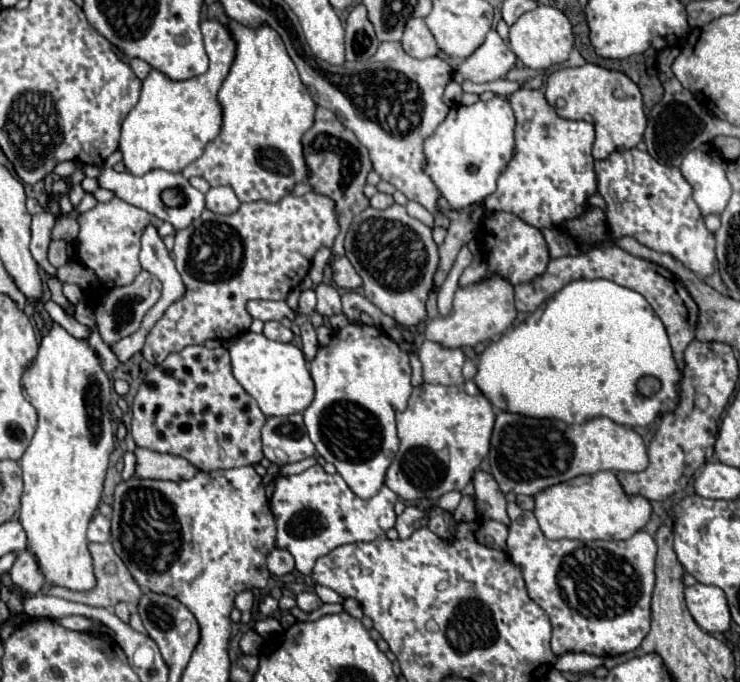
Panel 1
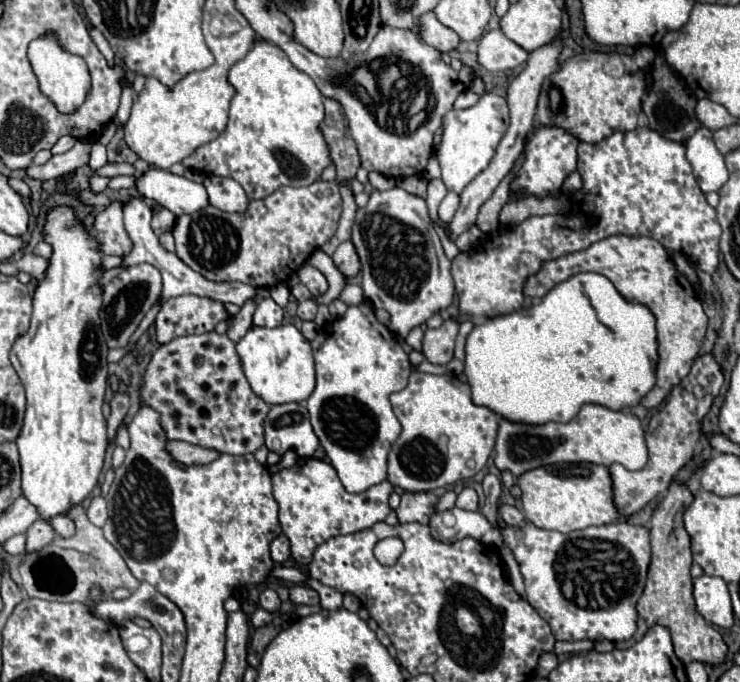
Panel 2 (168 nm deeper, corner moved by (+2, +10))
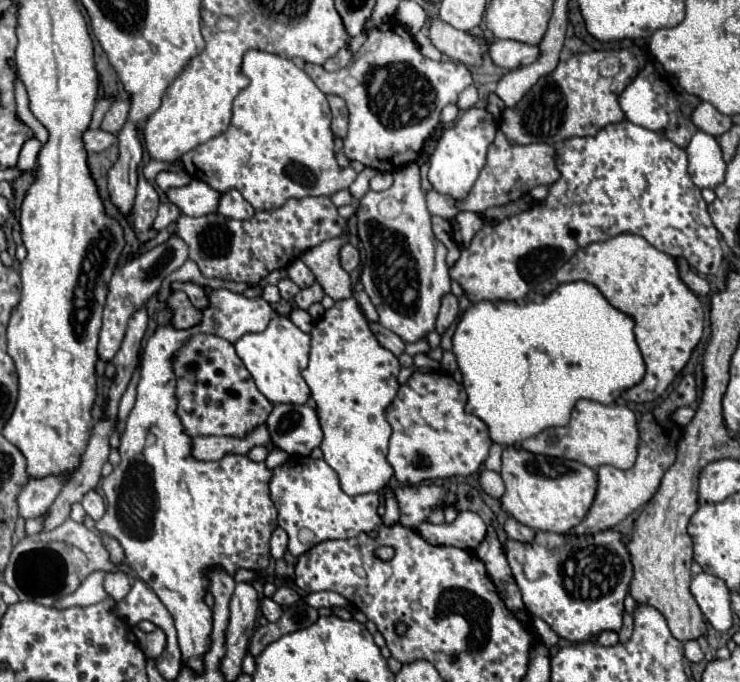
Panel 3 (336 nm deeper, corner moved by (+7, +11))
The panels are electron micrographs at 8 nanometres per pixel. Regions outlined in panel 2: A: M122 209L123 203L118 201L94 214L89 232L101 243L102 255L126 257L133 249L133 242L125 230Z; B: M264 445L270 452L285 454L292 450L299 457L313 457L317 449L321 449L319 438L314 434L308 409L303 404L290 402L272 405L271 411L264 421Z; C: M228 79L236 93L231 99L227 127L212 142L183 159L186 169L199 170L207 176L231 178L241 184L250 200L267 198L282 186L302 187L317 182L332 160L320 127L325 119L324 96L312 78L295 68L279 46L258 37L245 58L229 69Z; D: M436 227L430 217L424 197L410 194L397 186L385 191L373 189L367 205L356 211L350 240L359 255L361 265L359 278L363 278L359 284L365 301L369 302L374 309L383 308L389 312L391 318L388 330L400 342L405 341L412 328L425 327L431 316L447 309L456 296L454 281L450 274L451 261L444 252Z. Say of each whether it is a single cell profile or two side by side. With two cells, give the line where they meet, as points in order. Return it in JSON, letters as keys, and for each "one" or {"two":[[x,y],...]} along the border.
{"A":"one","B":"one","C":"one","D":"one"}

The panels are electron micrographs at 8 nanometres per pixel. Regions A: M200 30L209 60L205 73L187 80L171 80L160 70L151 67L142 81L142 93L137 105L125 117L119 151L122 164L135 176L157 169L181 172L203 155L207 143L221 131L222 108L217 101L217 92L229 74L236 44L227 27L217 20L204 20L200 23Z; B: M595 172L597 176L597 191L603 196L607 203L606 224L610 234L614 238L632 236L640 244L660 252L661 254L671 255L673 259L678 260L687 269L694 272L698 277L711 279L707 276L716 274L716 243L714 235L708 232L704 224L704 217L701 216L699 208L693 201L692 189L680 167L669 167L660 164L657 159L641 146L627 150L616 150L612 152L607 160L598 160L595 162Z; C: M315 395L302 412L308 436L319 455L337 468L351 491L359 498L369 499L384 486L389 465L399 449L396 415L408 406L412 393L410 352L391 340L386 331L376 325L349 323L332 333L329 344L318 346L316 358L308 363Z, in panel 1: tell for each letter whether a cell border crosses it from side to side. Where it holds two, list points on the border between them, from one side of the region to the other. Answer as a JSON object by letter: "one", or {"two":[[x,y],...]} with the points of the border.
{"A":"one","B":"one","C":"one"}

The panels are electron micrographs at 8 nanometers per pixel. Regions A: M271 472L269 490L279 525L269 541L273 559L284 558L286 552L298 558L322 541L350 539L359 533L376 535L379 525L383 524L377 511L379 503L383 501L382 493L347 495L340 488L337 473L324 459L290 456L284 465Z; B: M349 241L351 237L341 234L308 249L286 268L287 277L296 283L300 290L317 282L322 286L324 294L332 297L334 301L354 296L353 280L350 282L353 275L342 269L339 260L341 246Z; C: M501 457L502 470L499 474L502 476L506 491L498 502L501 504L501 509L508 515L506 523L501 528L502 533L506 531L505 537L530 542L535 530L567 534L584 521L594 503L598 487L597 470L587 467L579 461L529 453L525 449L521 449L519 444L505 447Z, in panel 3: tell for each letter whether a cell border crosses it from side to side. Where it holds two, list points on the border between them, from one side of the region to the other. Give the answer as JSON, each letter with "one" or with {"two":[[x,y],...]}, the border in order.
{"A":{"two":[[278,526],[287,535],[287,551]]},"B":{"two":[[298,258],[307,266],[316,281]]},"C":{"two":[[508,516],[513,516],[519,522],[534,530]]}}

